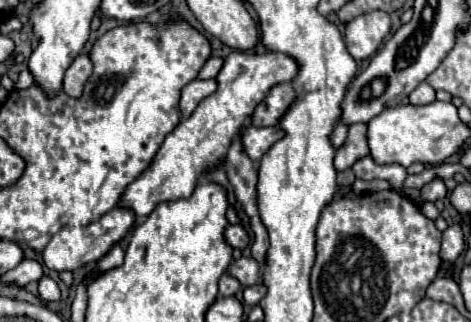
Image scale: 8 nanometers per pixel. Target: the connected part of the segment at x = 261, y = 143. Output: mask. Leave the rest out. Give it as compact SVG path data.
M247 126L247 128L243 128L243 132L239 134L243 152L245 152L253 162L259 162L261 156L263 156L279 138L283 138L283 130L279 130L277 126L273 126L273 128Z

